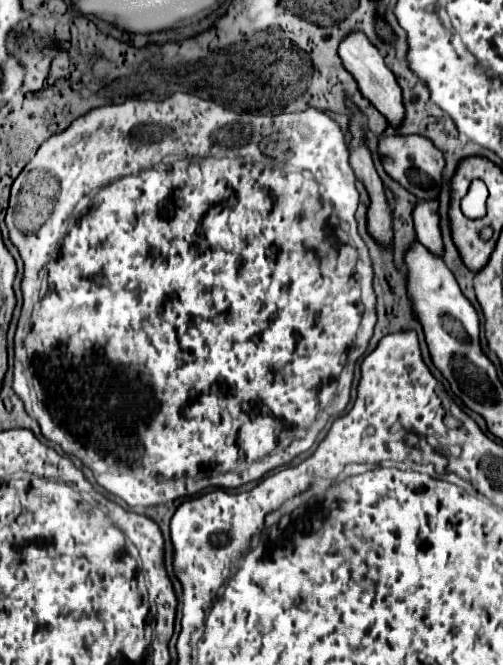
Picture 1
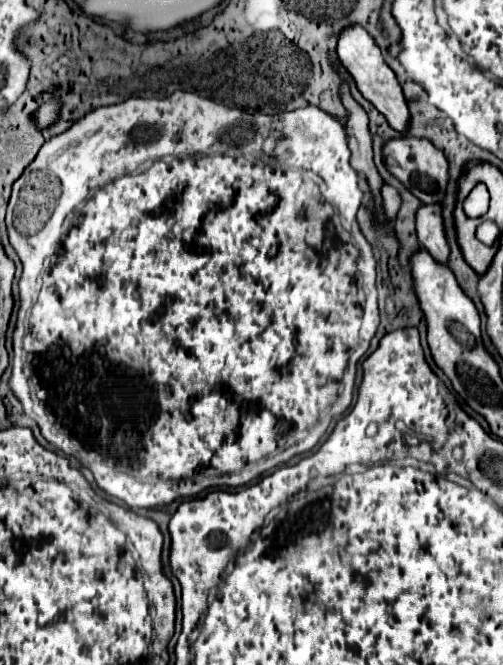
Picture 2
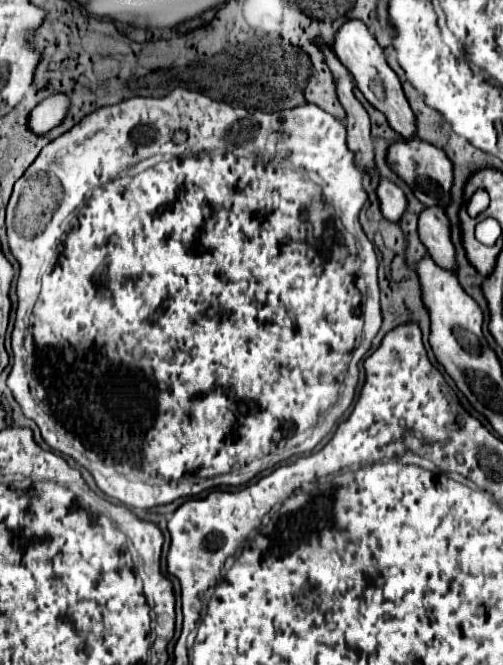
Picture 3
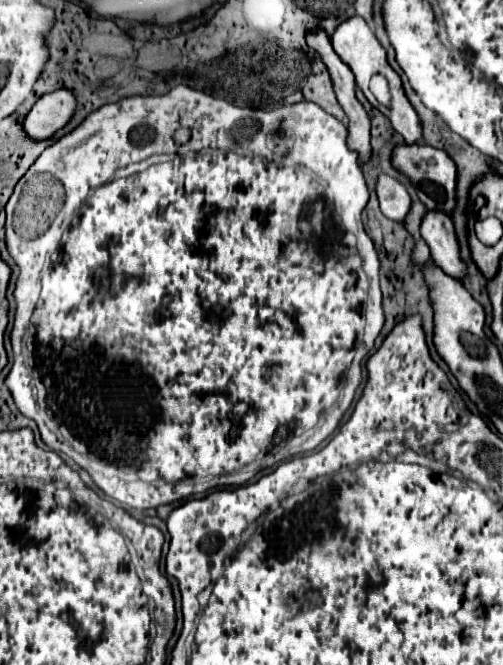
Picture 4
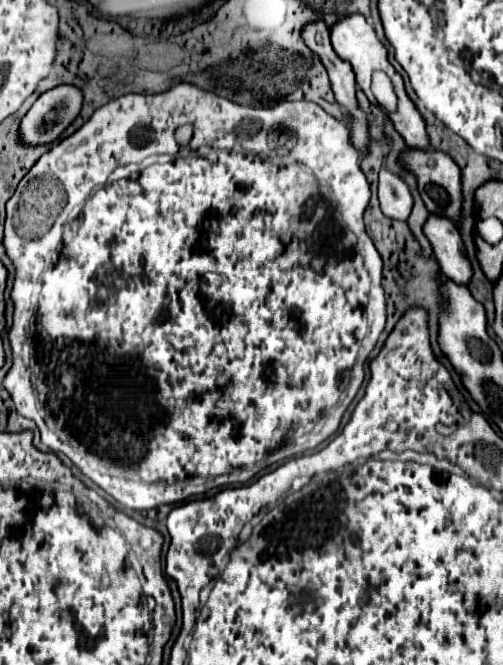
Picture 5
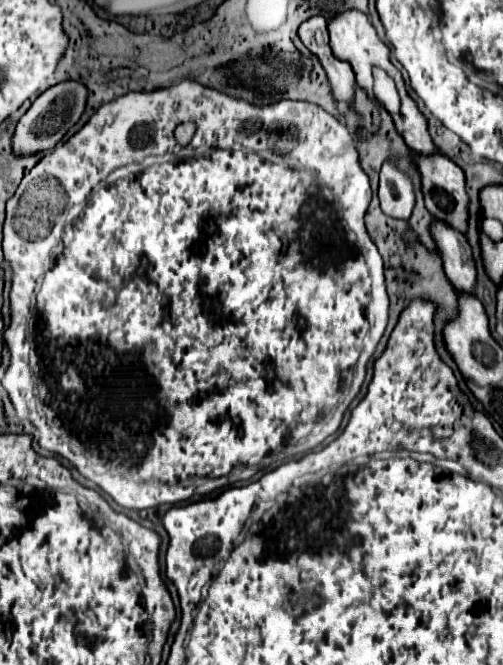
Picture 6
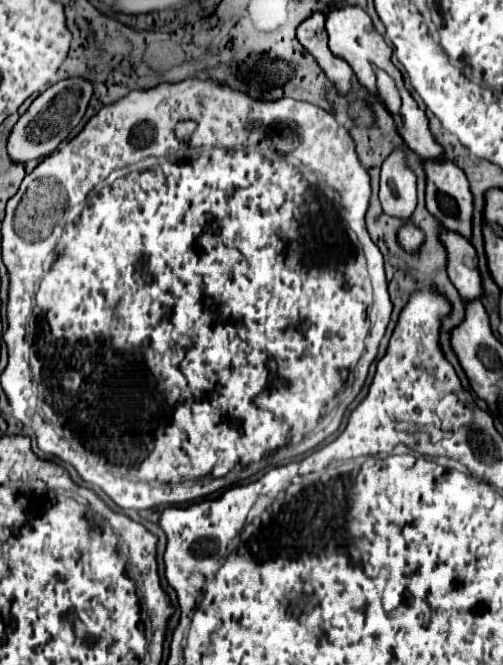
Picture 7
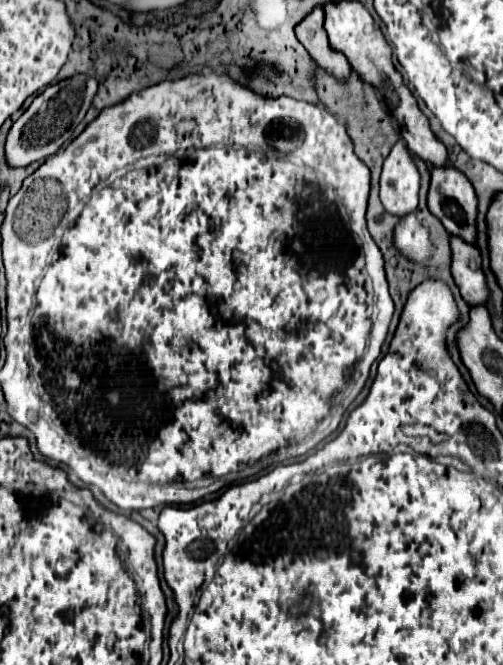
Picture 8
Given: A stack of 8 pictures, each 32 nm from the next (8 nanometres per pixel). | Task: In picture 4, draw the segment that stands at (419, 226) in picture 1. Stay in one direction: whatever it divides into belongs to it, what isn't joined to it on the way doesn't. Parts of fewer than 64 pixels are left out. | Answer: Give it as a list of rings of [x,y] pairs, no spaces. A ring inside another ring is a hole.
[[[426,210],[422,216],[420,234],[430,248],[434,264],[460,280],[466,274],[466,266],[458,256],[458,242],[450,216],[440,210]]]

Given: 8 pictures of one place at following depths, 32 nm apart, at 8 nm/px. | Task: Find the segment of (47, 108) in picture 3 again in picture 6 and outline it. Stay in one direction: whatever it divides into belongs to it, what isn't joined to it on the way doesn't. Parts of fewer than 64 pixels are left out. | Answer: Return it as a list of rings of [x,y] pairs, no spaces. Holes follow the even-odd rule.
[[[60,82],[48,88],[44,94],[40,94],[16,126],[16,136],[12,138],[14,152],[38,152],[54,148],[64,138],[66,130],[72,124],[76,124],[78,118],[82,116],[86,106],[86,96],[88,90],[78,82]]]

